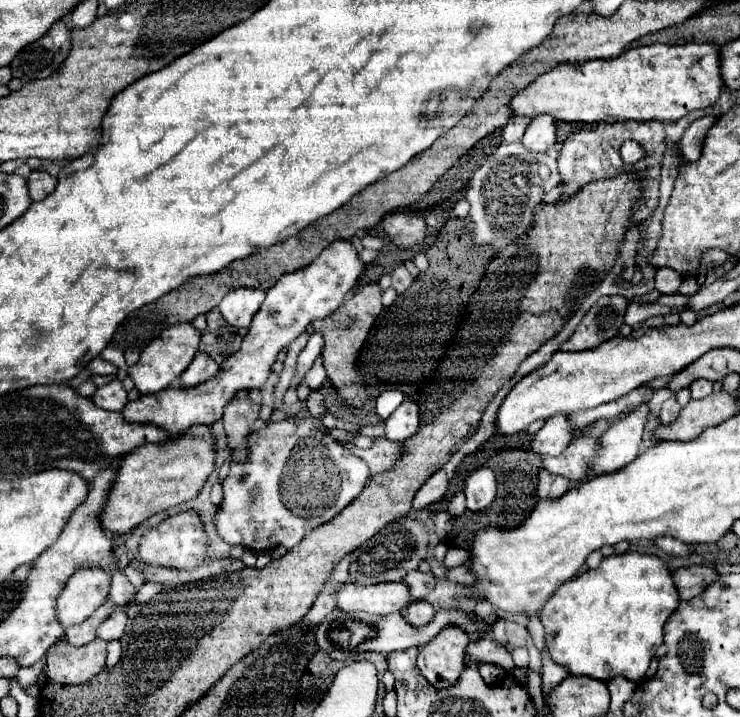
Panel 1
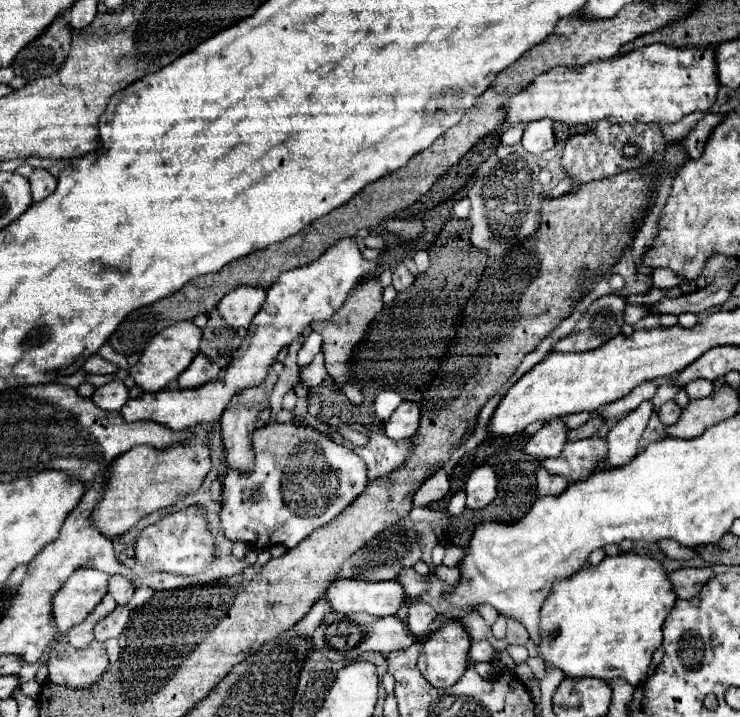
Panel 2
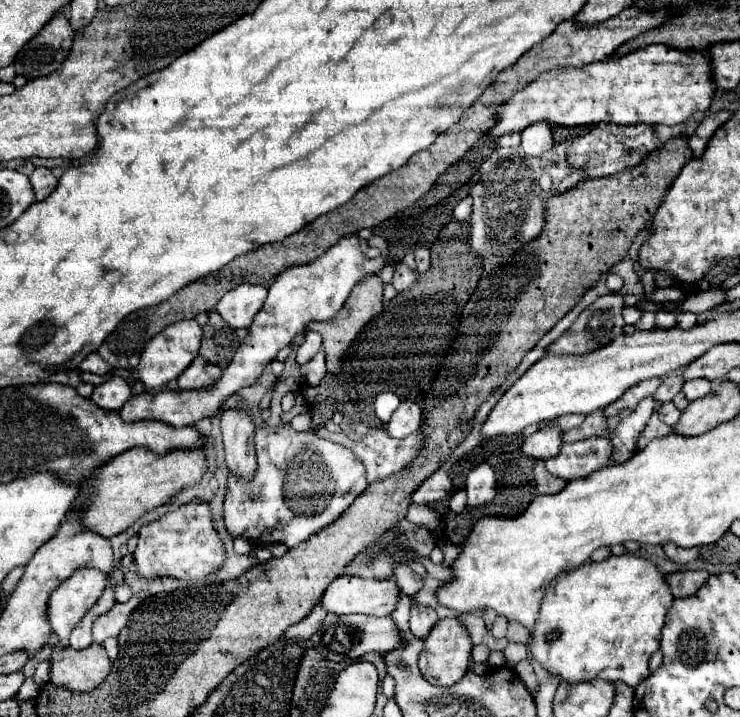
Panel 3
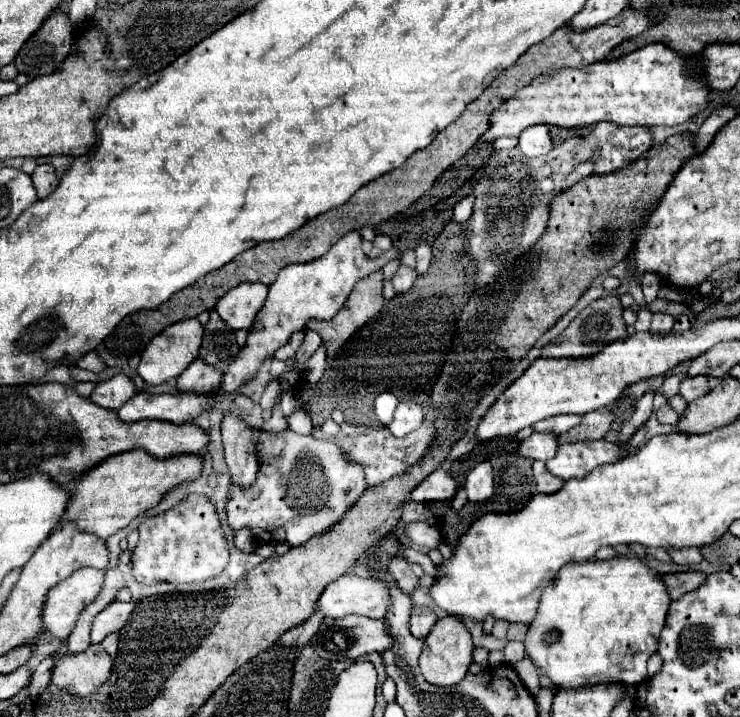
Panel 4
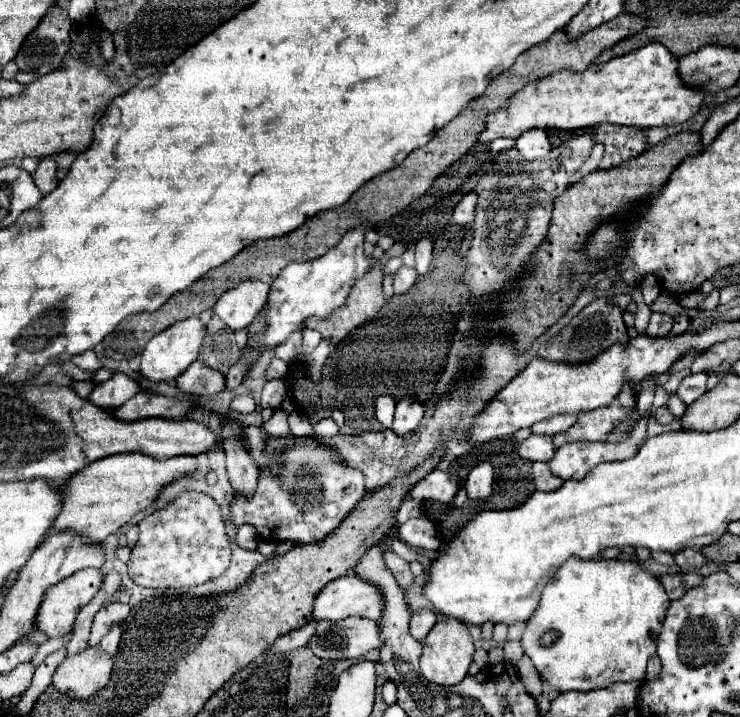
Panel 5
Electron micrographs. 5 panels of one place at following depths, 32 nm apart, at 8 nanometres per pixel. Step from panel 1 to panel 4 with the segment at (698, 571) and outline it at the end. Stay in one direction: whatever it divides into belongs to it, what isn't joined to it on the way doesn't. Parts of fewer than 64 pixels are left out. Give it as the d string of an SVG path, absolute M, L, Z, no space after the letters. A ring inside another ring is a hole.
M678 572L678 574L664 574L662 576L672 600L682 598L690 590L696 590L704 582L704 578L706 578L706 574L700 574L700 572Z

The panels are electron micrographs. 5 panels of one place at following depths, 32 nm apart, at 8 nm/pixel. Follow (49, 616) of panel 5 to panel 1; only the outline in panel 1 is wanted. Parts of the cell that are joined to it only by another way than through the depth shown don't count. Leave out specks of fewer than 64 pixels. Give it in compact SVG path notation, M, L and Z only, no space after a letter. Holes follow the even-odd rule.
M98 568L76 570L64 590L56 598L56 614L60 626L66 630L82 624L100 604L106 602L110 592L110 574Z

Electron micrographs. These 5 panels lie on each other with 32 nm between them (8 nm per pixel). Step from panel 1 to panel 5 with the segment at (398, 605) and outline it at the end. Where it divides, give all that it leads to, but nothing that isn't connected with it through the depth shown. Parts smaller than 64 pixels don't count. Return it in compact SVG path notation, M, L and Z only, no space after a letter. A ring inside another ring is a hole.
M342 576L326 584L314 598L312 620L314 622L338 622L348 616L376 620L380 618L382 598L380 592L368 582L360 582L352 576Z

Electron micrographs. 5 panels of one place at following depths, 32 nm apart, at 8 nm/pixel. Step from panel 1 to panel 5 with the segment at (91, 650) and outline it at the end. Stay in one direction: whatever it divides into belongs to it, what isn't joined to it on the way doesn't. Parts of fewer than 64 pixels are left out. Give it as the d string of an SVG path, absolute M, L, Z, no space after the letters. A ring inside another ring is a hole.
M98 646L86 648L76 656L66 656L58 666L52 684L74 700L82 700L82 694L96 694L102 690L112 672L112 656Z

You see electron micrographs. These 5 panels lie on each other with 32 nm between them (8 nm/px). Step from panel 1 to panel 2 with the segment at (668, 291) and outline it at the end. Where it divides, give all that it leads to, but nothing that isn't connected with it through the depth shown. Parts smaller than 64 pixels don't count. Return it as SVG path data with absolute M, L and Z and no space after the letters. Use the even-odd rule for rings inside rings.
M657 268L653 271L652 276L653 284L658 289L670 289L680 286L682 278L677 276L669 268Z

